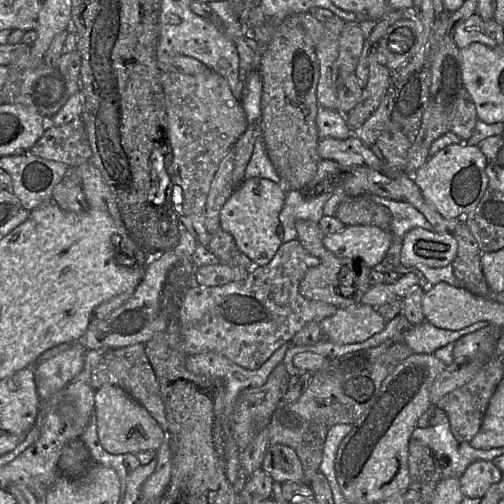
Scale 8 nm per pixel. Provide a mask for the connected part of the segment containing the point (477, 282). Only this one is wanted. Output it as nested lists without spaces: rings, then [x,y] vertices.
[[[457,255],[452,267],[460,287],[476,296],[489,297],[492,294],[481,269],[480,256]]]

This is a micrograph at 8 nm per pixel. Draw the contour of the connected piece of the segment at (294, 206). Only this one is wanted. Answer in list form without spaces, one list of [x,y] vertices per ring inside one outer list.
[[[286,189],[285,204],[279,214],[283,227],[283,242],[297,239],[295,223],[297,220],[309,220],[318,223],[324,216],[323,207],[335,193],[305,195],[302,191]]]

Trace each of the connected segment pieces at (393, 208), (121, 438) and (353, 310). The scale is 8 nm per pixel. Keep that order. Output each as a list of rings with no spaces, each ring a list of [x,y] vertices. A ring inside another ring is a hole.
[[[370,195],[370,198],[377,204],[388,208],[391,213],[390,231],[393,238],[401,242],[401,244],[403,244],[405,234],[413,228],[420,227],[426,230],[432,230],[432,225],[424,215],[410,203],[376,195]]]
[[[105,384],[95,393],[95,415],[99,441],[110,454],[137,454],[158,450],[167,439],[166,432],[139,402],[118,386]]]
[[[359,303],[337,308],[333,315],[320,322],[320,329],[325,339],[344,345],[364,342],[381,332],[386,324],[377,308]]]

